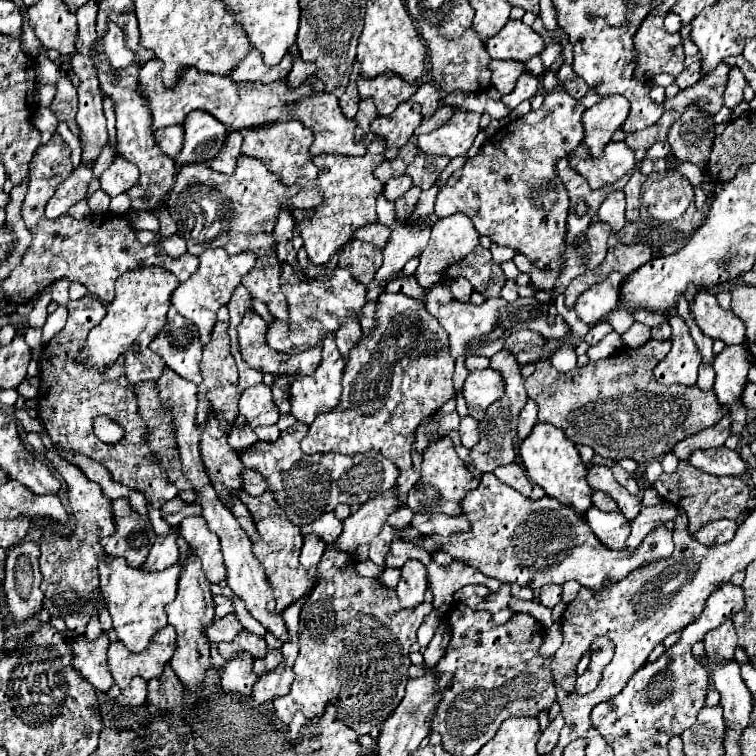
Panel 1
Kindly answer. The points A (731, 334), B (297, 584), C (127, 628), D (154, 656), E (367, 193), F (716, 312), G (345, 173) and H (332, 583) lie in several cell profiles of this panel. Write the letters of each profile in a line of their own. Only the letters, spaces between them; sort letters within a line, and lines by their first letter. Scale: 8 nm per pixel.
A F
B
C
D
E G
H

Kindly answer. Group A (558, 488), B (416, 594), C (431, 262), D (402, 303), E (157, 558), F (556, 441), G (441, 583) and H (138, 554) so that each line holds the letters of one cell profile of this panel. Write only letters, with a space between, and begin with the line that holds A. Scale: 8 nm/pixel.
A F
B
C
D
E
G
H

